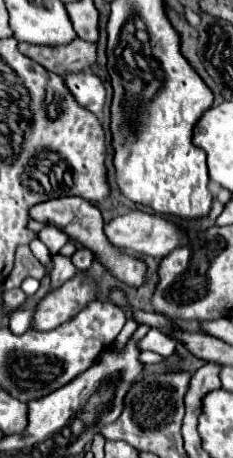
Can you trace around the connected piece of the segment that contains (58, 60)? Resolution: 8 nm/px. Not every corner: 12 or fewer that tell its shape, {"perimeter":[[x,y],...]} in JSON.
{"perimeter":[[80,38],[54,48],[20,42],[18,50],[56,74],[86,72],[96,44]]}

